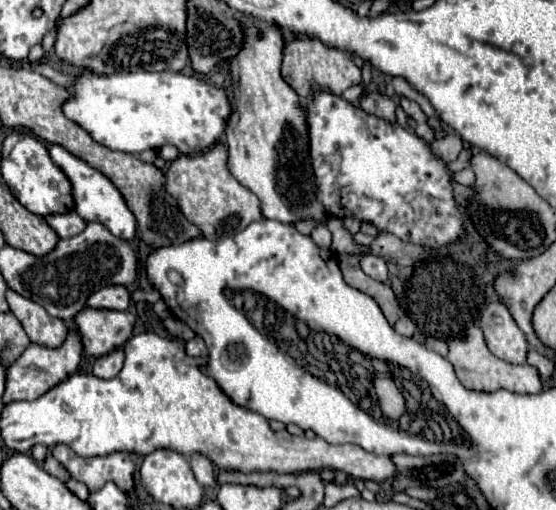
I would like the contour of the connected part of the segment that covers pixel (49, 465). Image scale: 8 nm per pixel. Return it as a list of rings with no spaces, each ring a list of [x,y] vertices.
[[[47,457],[47,459],[45,459],[43,469],[45,469],[47,473],[51,473],[53,477],[57,477],[59,481],[63,481],[63,483],[69,481],[69,473],[67,473],[67,469],[65,469],[57,459],[53,459],[53,457]]]

